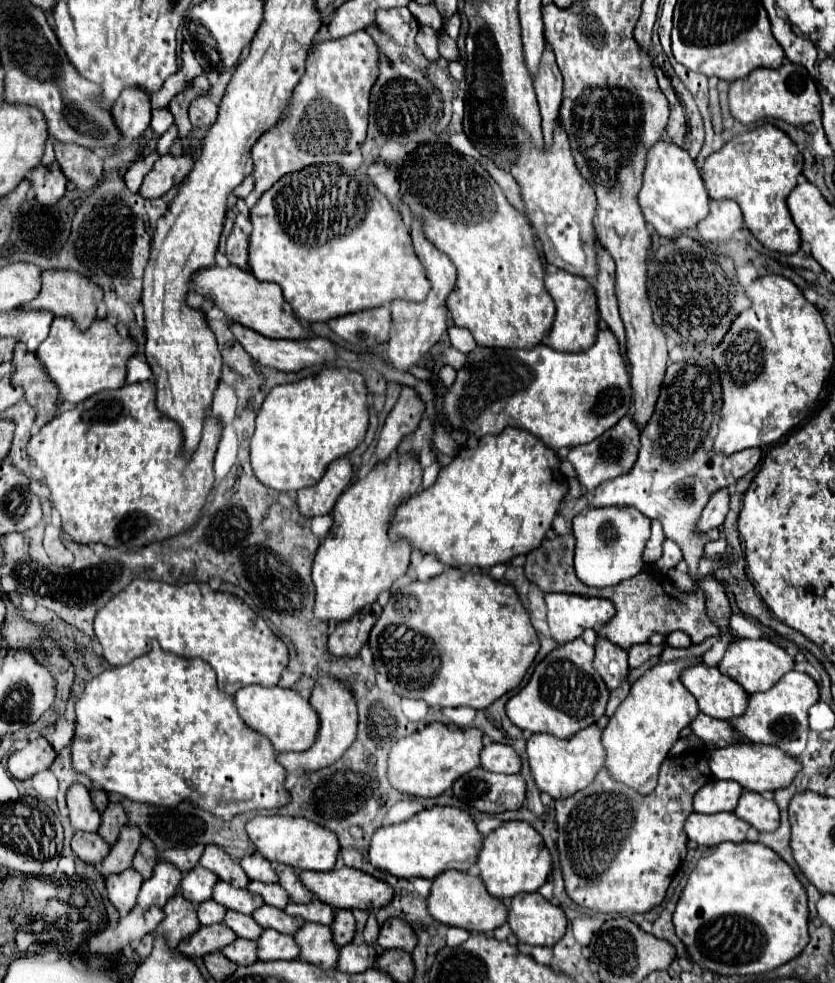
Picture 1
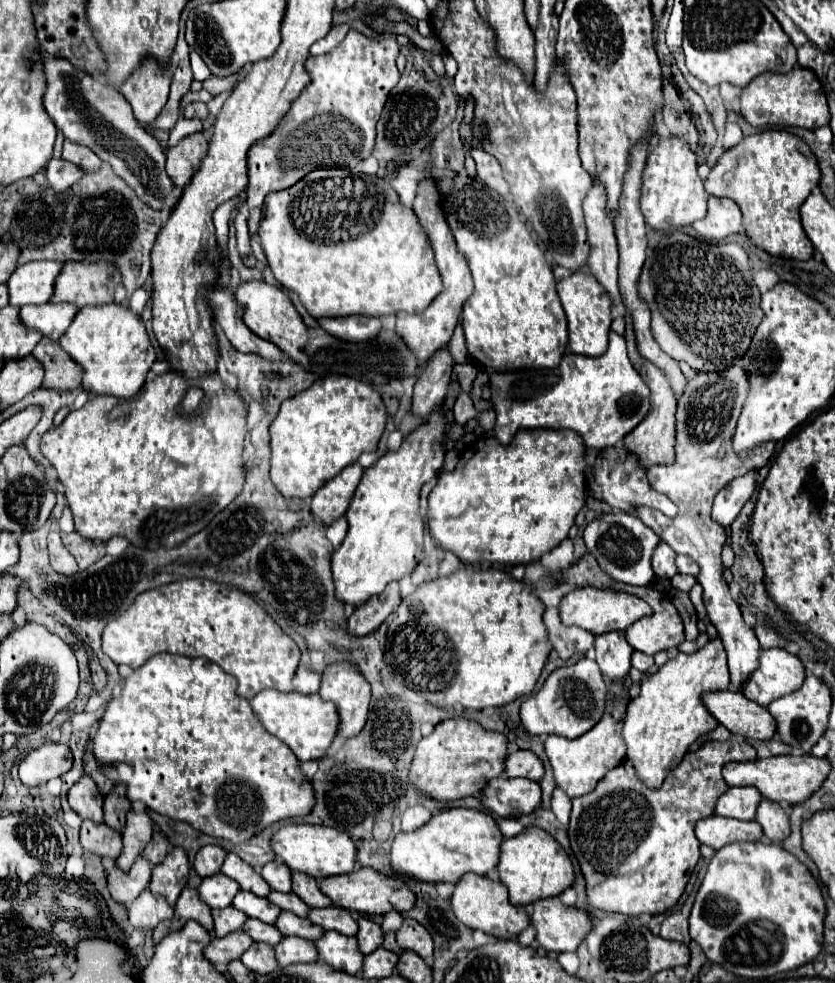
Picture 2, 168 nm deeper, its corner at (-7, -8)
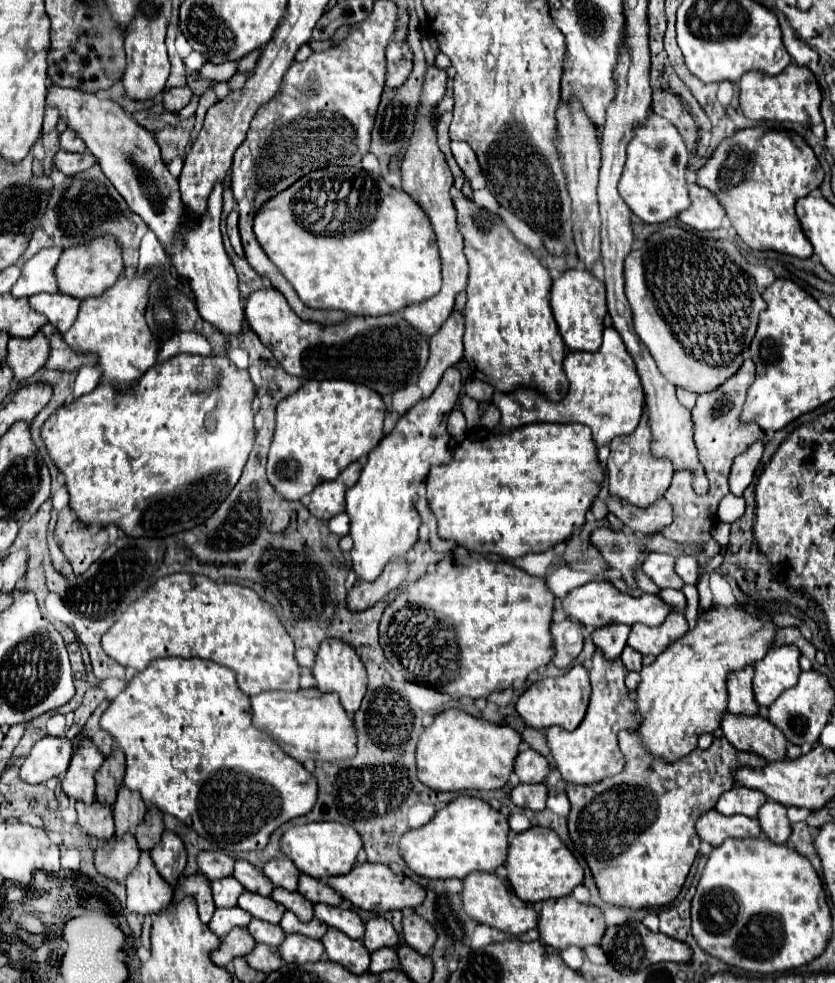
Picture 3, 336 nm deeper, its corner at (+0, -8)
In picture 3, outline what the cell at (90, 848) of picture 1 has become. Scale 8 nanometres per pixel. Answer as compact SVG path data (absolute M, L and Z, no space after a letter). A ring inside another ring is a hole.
M78 801L76 811L78 811L78 825L88 835L96 839L110 839L114 835L114 819L110 805L100 805L100 801L84 805L84 801Z

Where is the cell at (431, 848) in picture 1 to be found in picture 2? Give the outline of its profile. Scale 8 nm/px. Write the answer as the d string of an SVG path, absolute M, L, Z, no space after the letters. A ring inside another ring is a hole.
M447 809L431 817L423 827L399 833L391 845L391 869L425 883L457 883L465 873L485 875L499 861L503 835L491 815L477 809Z

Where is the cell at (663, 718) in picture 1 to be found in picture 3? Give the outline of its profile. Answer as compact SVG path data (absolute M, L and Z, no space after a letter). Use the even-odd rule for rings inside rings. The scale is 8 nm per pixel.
M734 603L728 607L712 605L706 613L702 613L694 629L690 629L684 637L676 639L676 643L668 645L668 649L660 653L650 667L644 667L640 671L642 683L638 685L636 693L638 693L638 709L644 721L638 733L646 749L654 755L660 755L666 761L676 761L688 755L690 751L694 751L698 737L702 733L712 733L714 729L720 727L720 721L728 705L728 689L726 689L728 675L746 665L754 665L756 661L760 661L772 647L776 639L776 631L778 627L768 615L760 615L760 617L752 615L740 603Z

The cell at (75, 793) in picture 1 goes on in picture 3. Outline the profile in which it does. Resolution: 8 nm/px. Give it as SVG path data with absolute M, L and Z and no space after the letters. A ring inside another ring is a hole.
M80 741L80 747L74 751L66 777L62 779L62 789L74 801L92 803L94 793L94 775L100 769L104 757L92 741Z

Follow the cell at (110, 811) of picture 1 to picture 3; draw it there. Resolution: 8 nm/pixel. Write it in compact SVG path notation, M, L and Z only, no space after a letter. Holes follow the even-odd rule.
M114 749L96 775L96 799L112 805L116 801L116 791L122 785L122 779L124 779L124 753L120 749Z

